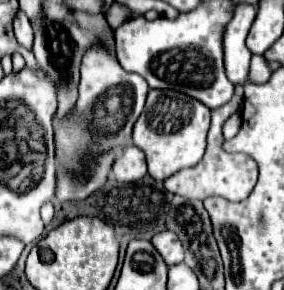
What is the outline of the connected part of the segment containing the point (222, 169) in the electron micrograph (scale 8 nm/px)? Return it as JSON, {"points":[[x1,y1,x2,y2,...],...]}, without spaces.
{"points":[[236,85,234,99,230,103,226,103,224,107,212,111,212,125,210,125,210,131,208,131,208,147,206,147,206,153,204,153,202,161,198,165,190,167,190,169,182,169,176,175,168,177,164,181,164,187,170,193,186,197,186,199,206,199,210,195,220,195,220,197,230,199,230,201,242,201,250,195,250,191,254,189,256,177,258,177,258,167,256,167,254,159,250,159,248,155,242,155,242,153,226,153,222,149,222,143,224,143,222,125,232,113,238,113,240,103,242,103,242,91,244,91,244,87]]}

